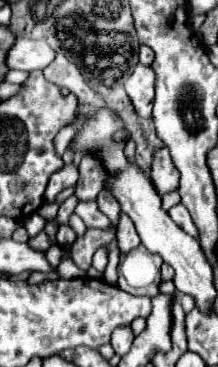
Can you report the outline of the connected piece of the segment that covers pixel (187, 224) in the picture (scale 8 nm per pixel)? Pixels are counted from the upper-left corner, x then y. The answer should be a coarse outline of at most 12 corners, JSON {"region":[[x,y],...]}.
{"region":[[182,203],[170,209],[170,217],[188,235],[198,237],[188,209]]}

